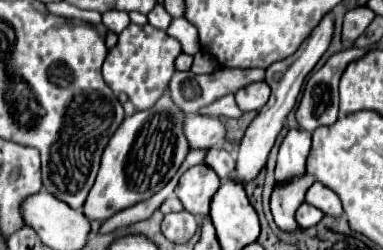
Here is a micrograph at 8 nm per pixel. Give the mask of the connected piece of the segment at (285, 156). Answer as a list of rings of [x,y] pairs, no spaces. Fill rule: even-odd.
[[[290,129],[284,137],[276,163],[276,185],[294,181],[306,173],[306,155],[310,151],[310,133],[302,129]]]

